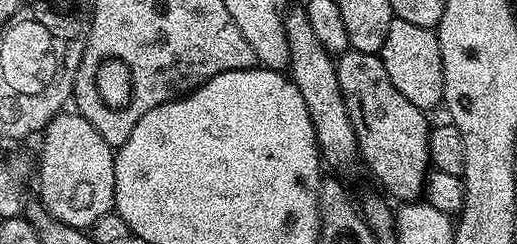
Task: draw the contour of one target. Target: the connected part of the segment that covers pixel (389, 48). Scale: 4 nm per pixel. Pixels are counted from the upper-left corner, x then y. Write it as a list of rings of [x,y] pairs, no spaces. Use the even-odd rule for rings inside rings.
[[[394,18],[392,25],[388,25],[388,37],[384,37],[380,58],[384,69],[388,69],[392,85],[396,85],[412,105],[429,112],[430,107],[442,103],[442,54],[438,36],[431,28]]]

